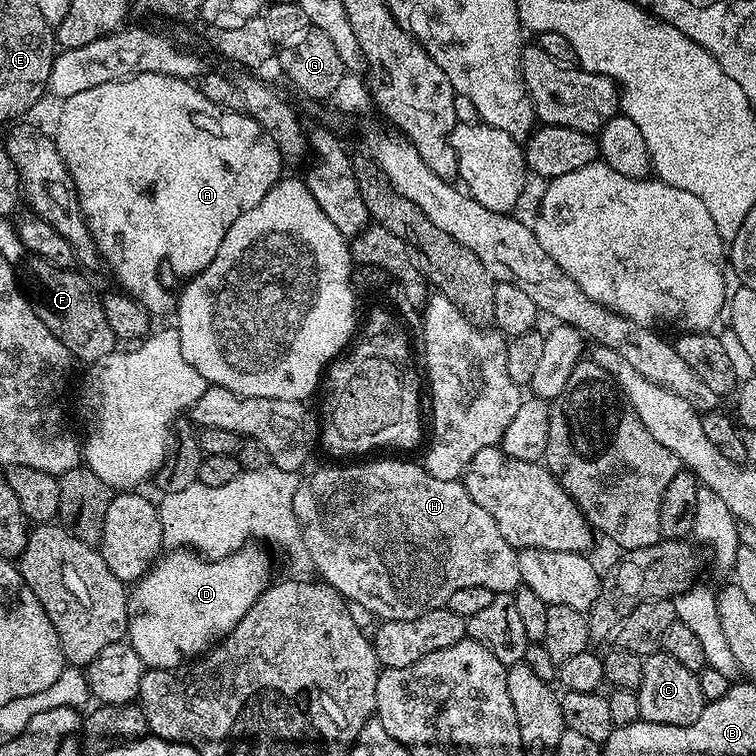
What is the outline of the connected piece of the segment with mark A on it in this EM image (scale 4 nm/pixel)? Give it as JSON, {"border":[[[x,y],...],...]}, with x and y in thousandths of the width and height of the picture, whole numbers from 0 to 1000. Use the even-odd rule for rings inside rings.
{"border":[[[183,98],[171,106],[140,108],[135,114],[124,114],[124,119],[108,119],[108,124],[98,124],[78,142],[79,155],[74,159],[74,175],[71,173],[74,197],[82,214],[93,225],[95,239],[103,251],[106,276],[116,296],[116,307],[130,325],[134,345],[140,354],[143,349],[144,357],[153,364],[153,370],[159,374],[155,377],[171,392],[176,392],[202,419],[210,421],[221,413],[224,417],[231,409],[235,396],[234,388],[222,382],[231,373],[233,365],[253,368],[272,357],[272,352],[283,347],[283,336],[288,336],[288,325],[294,325],[299,304],[304,304],[304,299],[310,299],[310,294],[315,294],[320,283],[336,278],[336,272],[341,272],[341,267],[347,267],[347,262],[352,262],[354,253],[372,237],[373,213],[368,193],[357,183],[357,177],[352,177],[352,172],[347,172],[347,167],[336,161],[336,156],[323,148],[306,148],[283,140],[283,135],[272,135],[258,110],[220,98]]]}

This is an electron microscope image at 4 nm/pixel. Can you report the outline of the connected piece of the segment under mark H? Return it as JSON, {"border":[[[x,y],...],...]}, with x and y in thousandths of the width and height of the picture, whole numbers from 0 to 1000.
{"border":[[[487,606],[483,614],[460,614],[456,619],[423,619],[419,624],[413,624],[406,631],[398,634],[394,648],[389,653],[389,680],[392,689],[397,697],[397,712],[399,716],[401,729],[407,729],[407,735],[413,739],[413,746],[418,750],[417,761],[422,763],[427,771],[435,772],[442,780],[447,780],[455,788],[455,792],[462,796],[478,799],[487,810],[493,810],[495,813],[503,815],[504,821],[509,820],[541,820],[542,817],[553,817],[561,810],[567,810],[575,804],[586,804],[591,800],[595,786],[601,786],[606,780],[612,780],[615,775],[643,775],[643,780],[648,780],[652,786],[657,783],[677,783],[679,779],[688,772],[688,755],[685,754],[685,730],[679,725],[675,717],[669,717],[669,712],[664,712],[664,701],[659,701],[659,690],[653,690],[653,685],[648,685],[648,680],[643,680],[643,675],[638,675],[638,669],[632,669],[632,664],[627,664],[627,659],[622,659],[622,653],[615,648],[612,639],[608,635],[586,635],[585,632],[574,632],[563,623],[554,612],[544,614],[540,608],[492,608],[497,606]]]}

